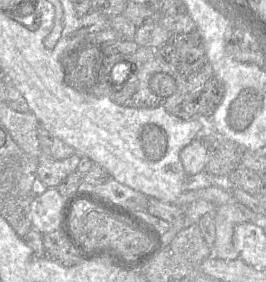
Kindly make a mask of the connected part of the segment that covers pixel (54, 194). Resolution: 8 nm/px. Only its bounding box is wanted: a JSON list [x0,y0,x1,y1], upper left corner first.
[30,188,63,235]

